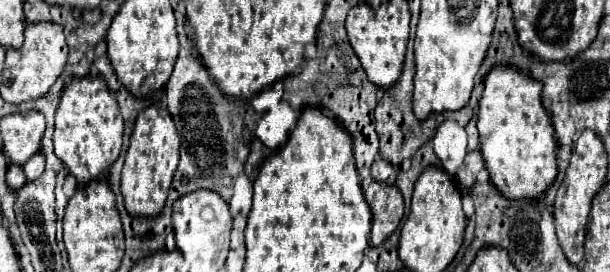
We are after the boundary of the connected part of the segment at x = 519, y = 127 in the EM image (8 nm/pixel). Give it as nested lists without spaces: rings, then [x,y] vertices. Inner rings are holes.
[[[496,66],[484,80],[484,94],[478,110],[480,152],[490,172],[490,182],[510,200],[536,200],[556,180],[556,136],[542,106],[542,84],[534,78],[512,70],[510,66]]]

